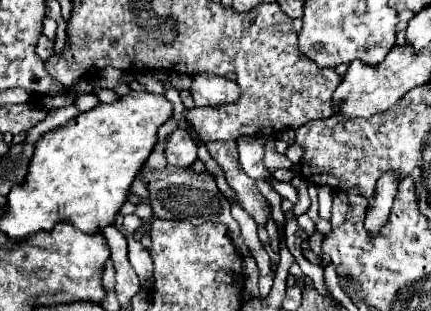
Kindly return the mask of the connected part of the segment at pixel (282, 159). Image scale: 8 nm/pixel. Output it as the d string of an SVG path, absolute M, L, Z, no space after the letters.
M272 136L264 137L265 152L264 152L264 164L270 172L274 172L277 169L291 169L293 163L284 155L280 154L275 149L276 138Z

